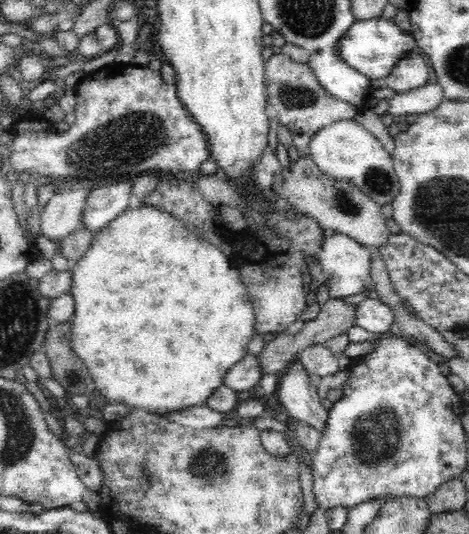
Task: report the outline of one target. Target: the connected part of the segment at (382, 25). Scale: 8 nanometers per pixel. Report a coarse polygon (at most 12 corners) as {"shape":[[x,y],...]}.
{"shape":[[394,20],[356,21],[340,40],[343,61],[371,80],[390,75],[412,34]]}

